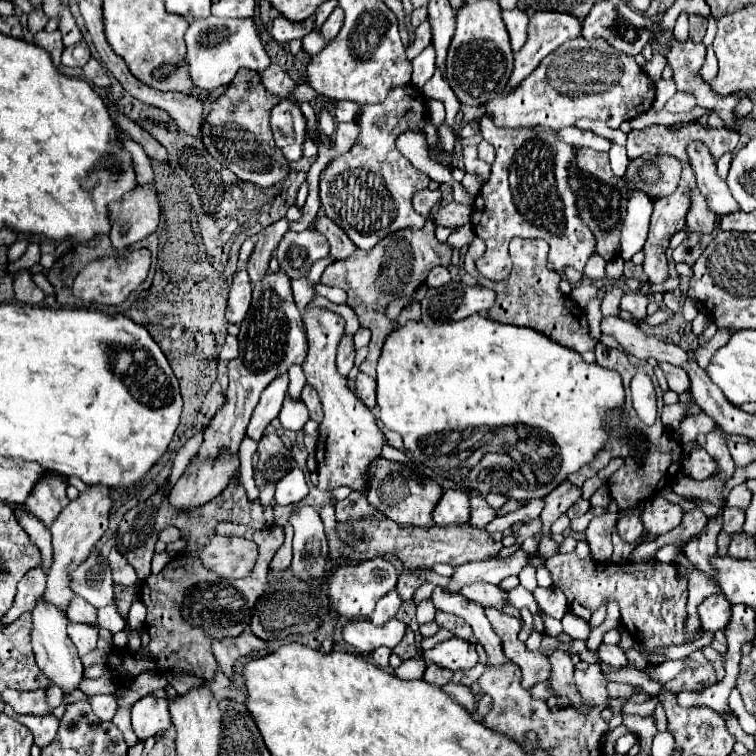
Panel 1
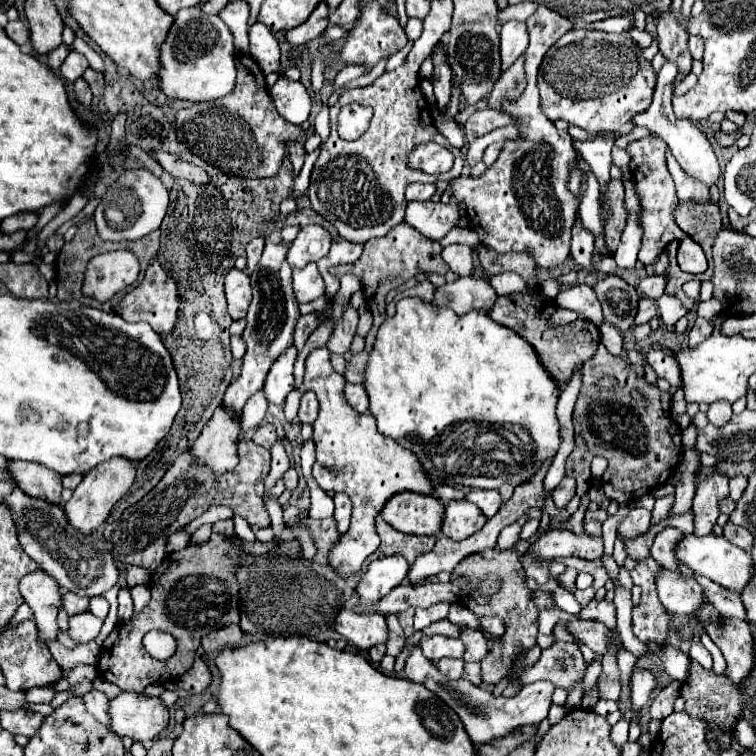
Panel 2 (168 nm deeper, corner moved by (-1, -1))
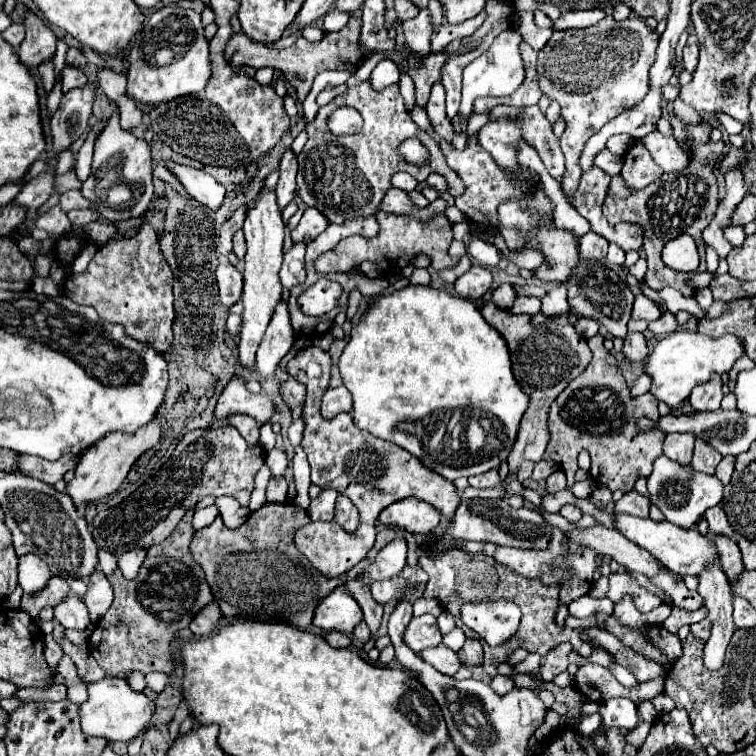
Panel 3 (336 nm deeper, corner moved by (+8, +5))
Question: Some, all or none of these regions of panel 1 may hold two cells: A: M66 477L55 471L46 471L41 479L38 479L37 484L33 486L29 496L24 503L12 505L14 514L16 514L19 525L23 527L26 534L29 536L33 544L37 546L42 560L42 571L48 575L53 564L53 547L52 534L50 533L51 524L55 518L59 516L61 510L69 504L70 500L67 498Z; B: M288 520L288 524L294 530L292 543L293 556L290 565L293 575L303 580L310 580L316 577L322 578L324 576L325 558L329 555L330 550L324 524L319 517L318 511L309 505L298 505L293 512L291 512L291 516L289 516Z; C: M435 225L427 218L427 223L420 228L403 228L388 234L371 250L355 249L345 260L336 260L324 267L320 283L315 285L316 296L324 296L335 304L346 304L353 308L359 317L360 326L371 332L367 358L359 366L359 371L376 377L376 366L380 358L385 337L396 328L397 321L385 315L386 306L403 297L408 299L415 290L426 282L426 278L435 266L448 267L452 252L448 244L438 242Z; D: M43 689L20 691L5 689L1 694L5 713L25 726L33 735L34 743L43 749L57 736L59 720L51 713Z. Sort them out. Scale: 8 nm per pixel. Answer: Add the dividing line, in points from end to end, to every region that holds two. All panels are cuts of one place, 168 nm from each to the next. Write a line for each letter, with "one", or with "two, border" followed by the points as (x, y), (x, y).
A: two, border (24, 503), (23, 505), (29, 511), (49, 527)
B: one
C: two, border (320, 283), (340, 287), (346, 294), (346, 302)
D: two, border (4, 705), (7, 704), (20, 714), (43, 715), (50, 713)

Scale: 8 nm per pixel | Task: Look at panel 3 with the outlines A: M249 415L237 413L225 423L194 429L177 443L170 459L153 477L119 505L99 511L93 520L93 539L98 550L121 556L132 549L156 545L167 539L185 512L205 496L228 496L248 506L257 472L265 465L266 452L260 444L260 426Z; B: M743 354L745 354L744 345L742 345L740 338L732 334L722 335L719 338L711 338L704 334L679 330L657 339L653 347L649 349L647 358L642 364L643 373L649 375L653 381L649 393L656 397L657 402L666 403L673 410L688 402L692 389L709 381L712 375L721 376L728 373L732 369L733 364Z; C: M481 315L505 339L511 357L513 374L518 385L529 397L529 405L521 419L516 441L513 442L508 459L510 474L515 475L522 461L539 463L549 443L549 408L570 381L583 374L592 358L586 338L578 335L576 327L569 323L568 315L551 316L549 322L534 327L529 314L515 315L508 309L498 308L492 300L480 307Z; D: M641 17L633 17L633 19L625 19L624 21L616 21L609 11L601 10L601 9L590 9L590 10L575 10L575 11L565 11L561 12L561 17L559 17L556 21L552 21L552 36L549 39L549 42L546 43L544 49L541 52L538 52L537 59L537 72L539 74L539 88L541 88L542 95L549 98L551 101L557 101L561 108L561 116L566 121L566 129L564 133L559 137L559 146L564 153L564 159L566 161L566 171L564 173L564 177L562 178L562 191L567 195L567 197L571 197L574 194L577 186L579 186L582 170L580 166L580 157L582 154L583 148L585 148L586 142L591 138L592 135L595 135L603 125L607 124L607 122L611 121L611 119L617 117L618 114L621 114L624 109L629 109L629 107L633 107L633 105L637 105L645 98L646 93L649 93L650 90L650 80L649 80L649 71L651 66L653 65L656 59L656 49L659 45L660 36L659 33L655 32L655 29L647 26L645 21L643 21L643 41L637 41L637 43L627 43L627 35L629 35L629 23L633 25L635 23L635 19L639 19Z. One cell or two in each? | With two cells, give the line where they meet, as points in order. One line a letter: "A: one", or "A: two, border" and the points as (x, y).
A: two, border (225, 423), (232, 426), (248, 444), (259, 444)
B: one
C: one
D: two, border (609, 13), (591, 26), (553, 31)

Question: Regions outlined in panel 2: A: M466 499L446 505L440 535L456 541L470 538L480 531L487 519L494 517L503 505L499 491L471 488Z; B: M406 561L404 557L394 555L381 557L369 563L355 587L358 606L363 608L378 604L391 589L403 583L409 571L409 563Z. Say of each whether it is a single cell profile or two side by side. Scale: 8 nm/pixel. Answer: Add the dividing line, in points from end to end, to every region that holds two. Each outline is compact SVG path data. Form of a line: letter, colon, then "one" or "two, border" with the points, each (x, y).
A: two, border (465, 499), (472, 502), (487, 518)
B: one

